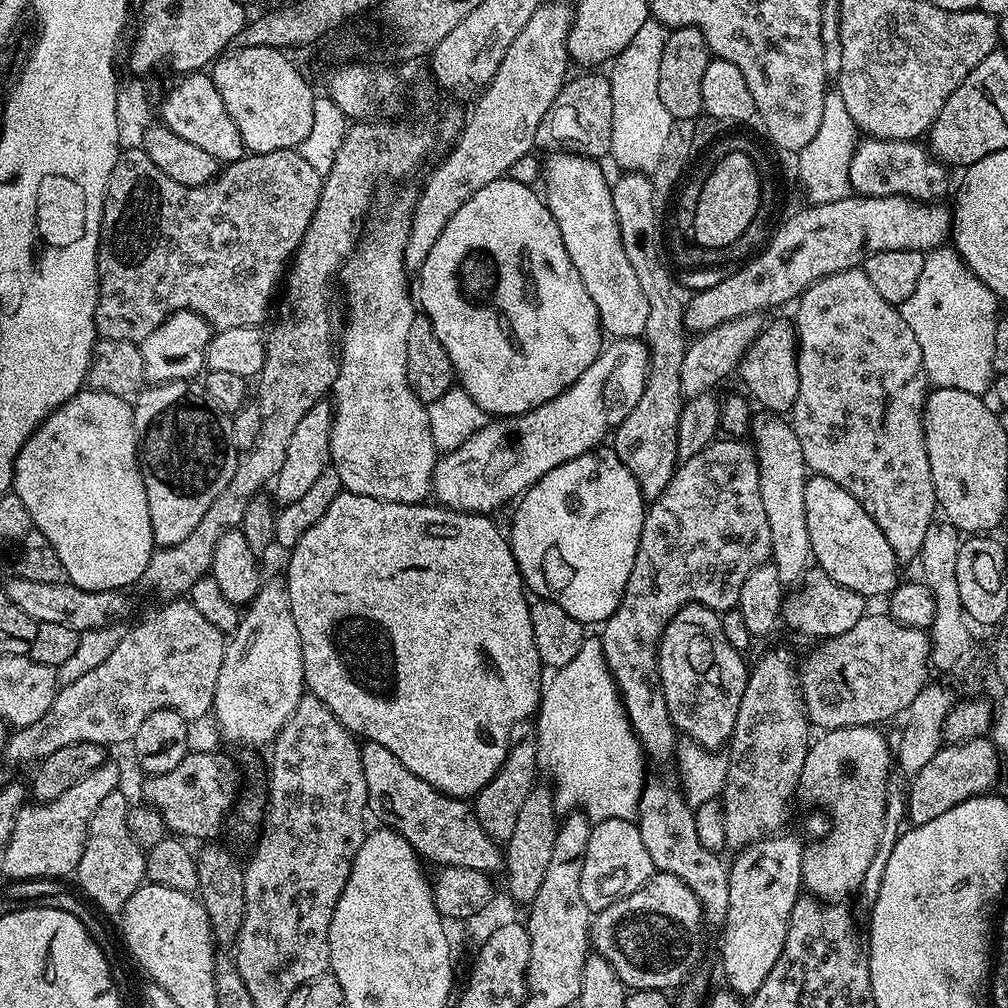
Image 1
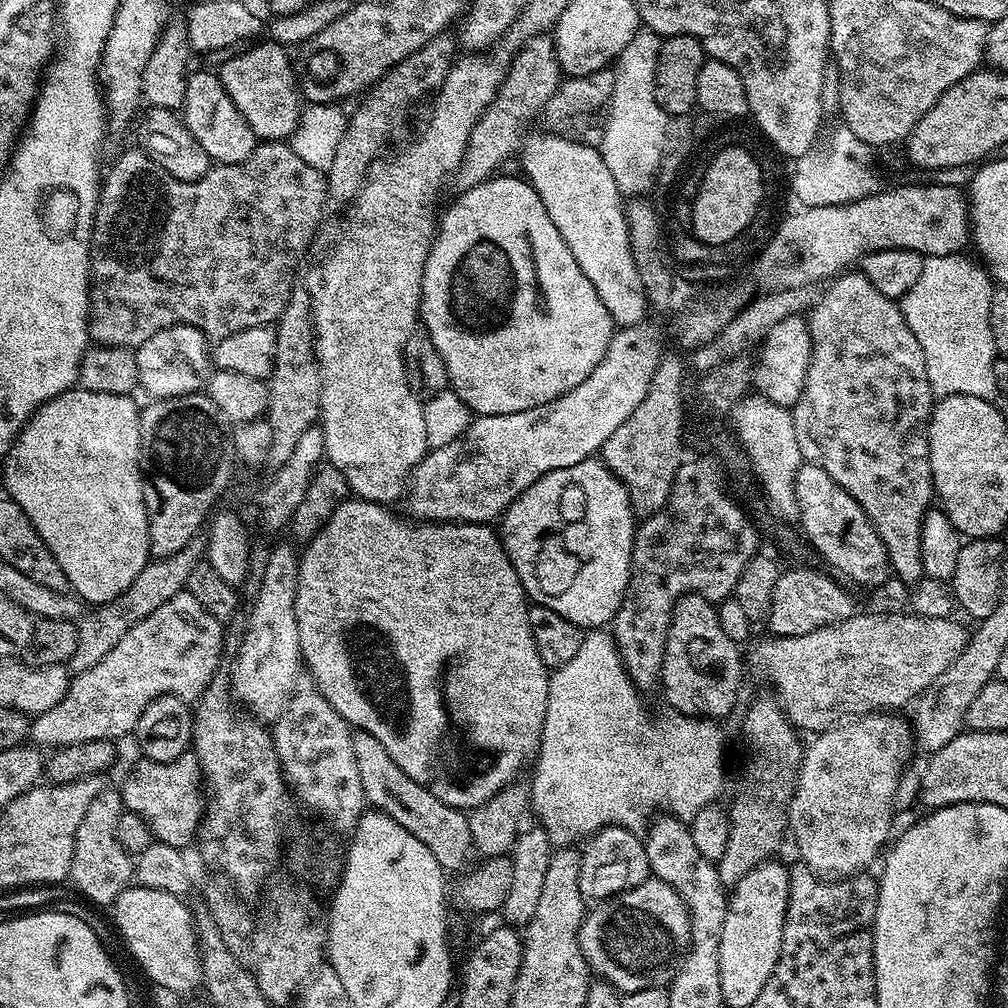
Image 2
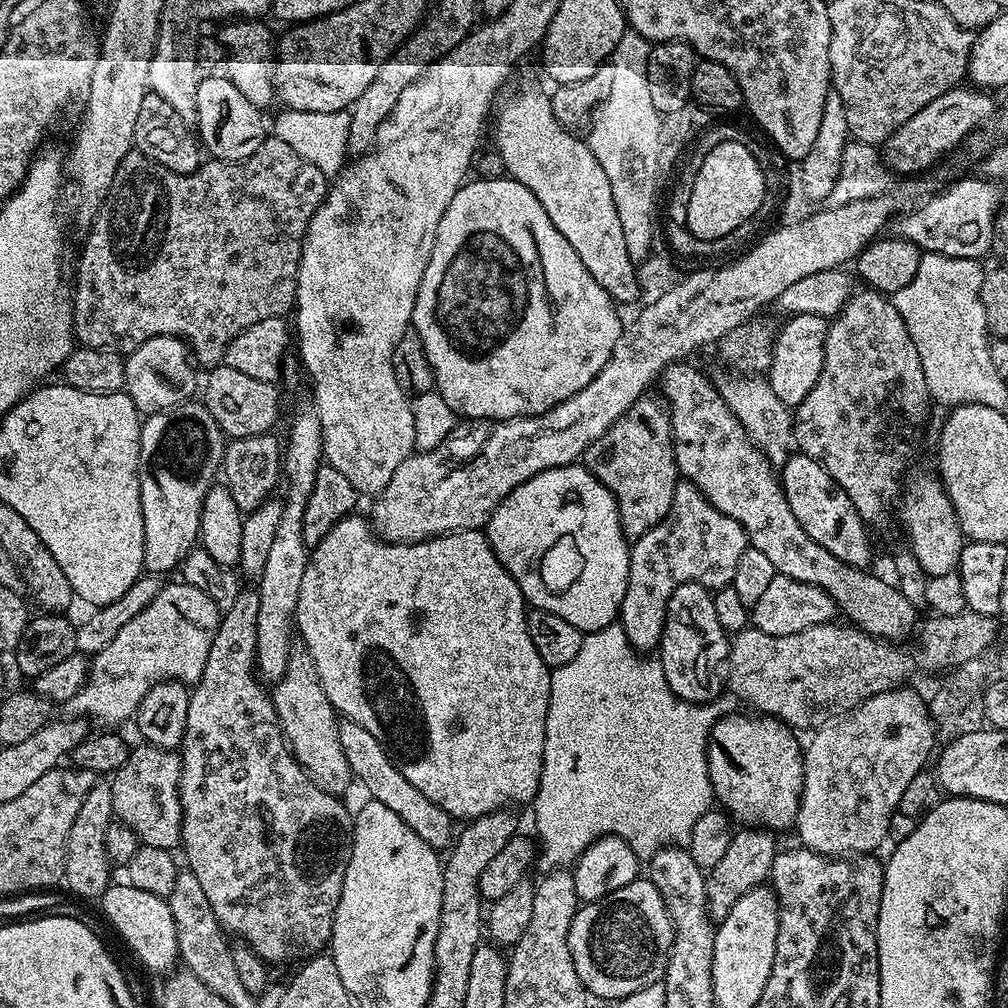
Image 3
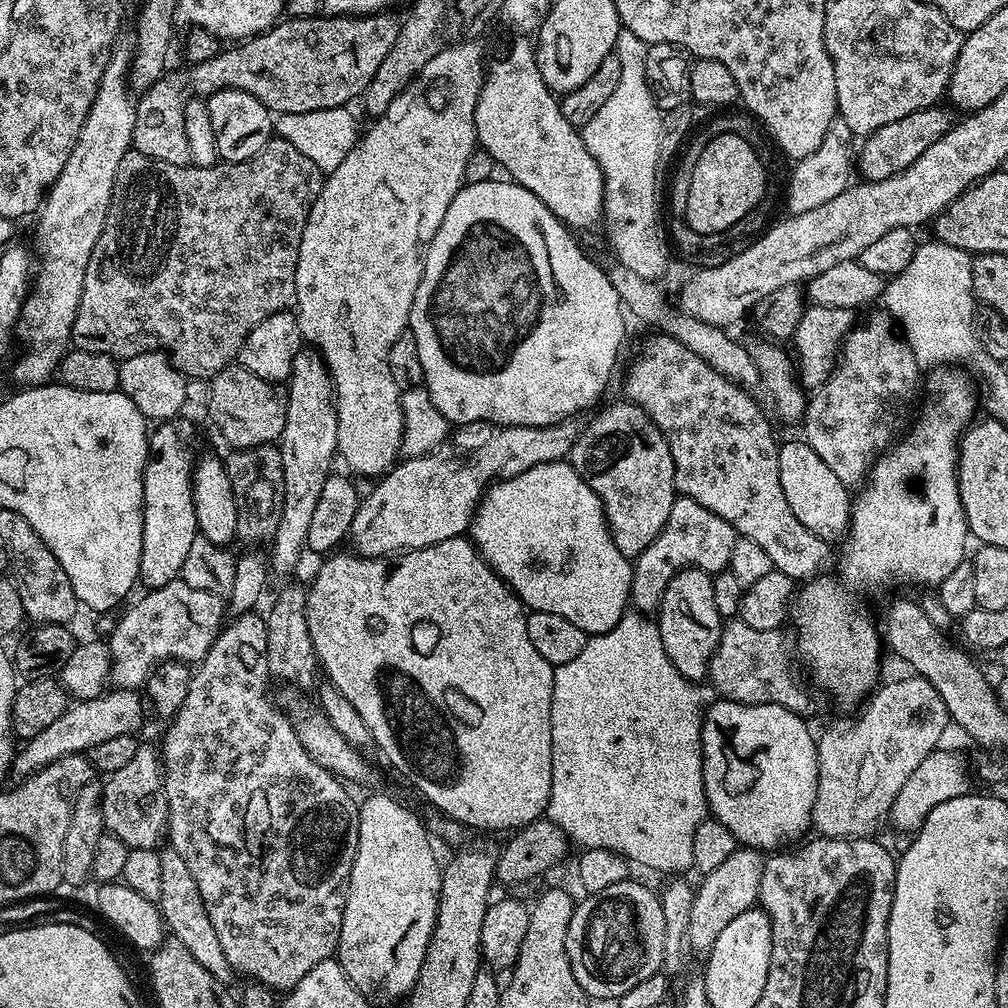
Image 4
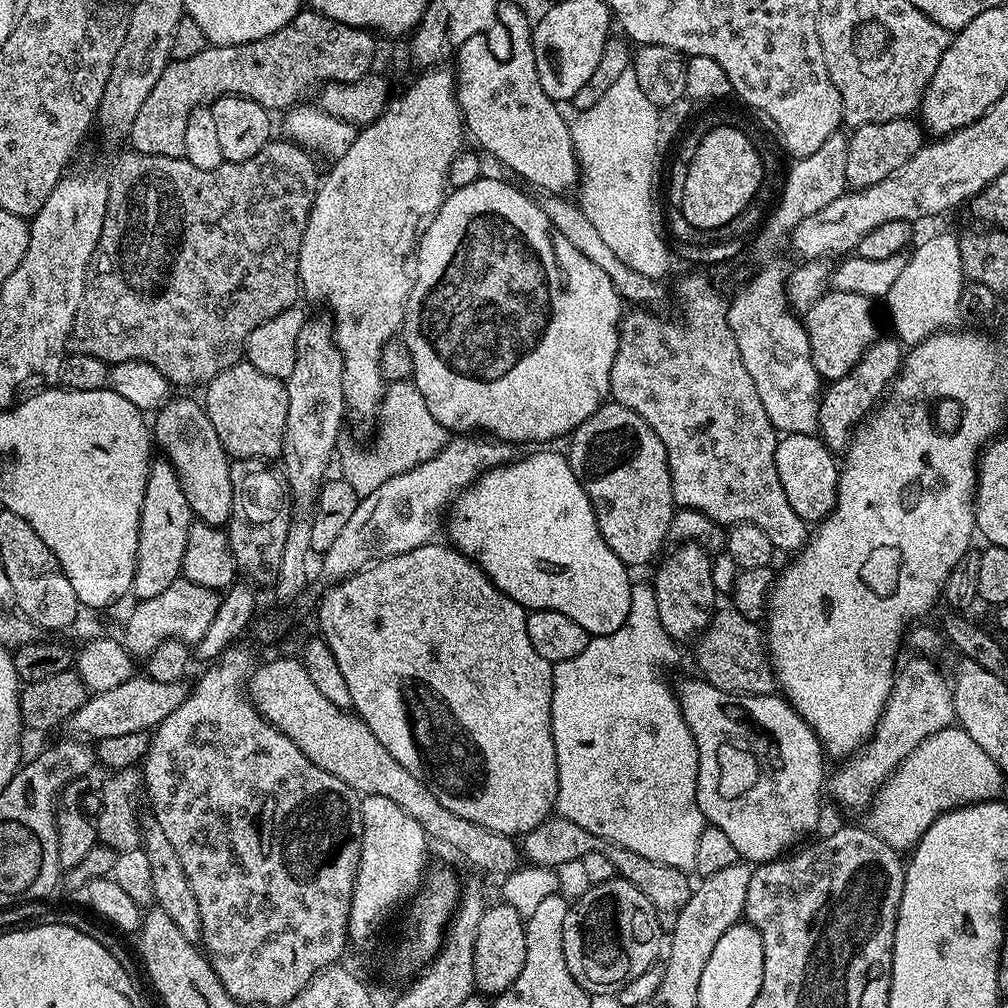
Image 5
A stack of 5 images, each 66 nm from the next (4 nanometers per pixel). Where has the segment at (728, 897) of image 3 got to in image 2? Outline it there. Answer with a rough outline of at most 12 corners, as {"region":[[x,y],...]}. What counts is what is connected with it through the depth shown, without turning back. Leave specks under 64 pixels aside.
{"region":[[775,695],[744,712],[752,751],[716,864],[734,886],[777,855],[804,757]]}

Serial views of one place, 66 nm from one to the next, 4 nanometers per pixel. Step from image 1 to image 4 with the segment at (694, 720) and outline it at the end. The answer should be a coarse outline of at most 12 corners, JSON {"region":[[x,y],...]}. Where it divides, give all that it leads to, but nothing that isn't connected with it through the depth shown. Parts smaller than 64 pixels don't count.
{"region":[[684,568],[654,623],[685,680],[708,675],[720,641],[712,576]]}

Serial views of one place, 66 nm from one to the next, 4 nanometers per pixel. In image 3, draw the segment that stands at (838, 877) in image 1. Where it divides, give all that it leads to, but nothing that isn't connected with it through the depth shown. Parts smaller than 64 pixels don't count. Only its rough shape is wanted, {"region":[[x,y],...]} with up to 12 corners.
{"region":[[874,694],[811,733],[794,831],[872,854],[936,744],[927,699]]}

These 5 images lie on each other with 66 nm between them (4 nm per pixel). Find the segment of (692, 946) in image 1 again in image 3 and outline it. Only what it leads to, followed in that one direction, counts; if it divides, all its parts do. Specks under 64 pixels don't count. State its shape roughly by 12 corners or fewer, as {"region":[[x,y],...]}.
{"region":[[637,878],[581,903],[568,941],[585,992],[664,979],[673,935]]}

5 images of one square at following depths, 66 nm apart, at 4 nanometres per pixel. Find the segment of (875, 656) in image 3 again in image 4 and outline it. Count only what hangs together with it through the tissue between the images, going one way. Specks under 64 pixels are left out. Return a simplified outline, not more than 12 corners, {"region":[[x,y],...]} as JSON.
{"region":[[742,618],[720,629],[708,663],[725,700],[776,703],[812,700],[780,630]]}

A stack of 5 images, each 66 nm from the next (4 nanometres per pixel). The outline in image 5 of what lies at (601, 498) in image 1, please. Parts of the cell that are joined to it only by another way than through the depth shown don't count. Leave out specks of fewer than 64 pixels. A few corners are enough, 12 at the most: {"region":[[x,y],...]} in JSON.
{"region":[[563,451],[483,472],[446,520],[525,610],[589,637],[630,614]]}

